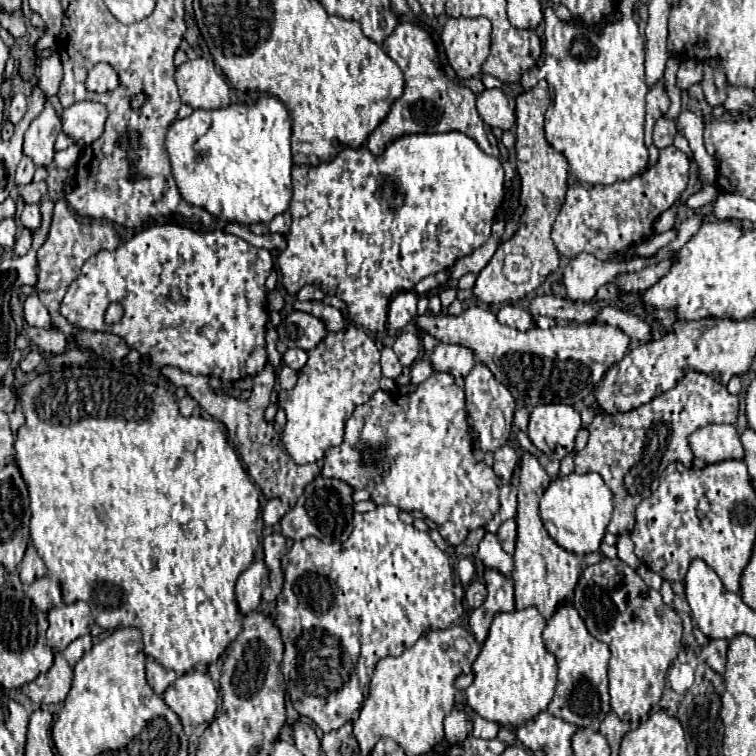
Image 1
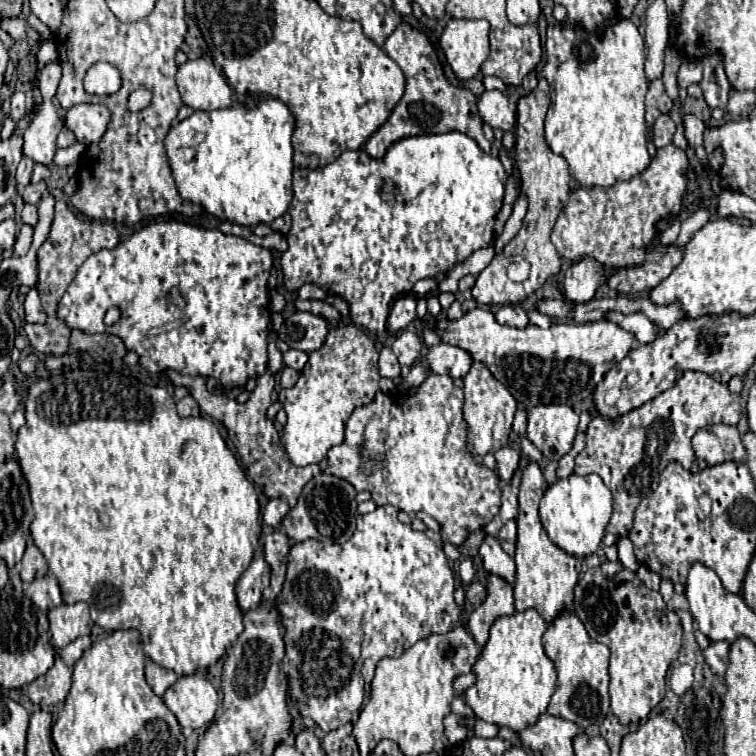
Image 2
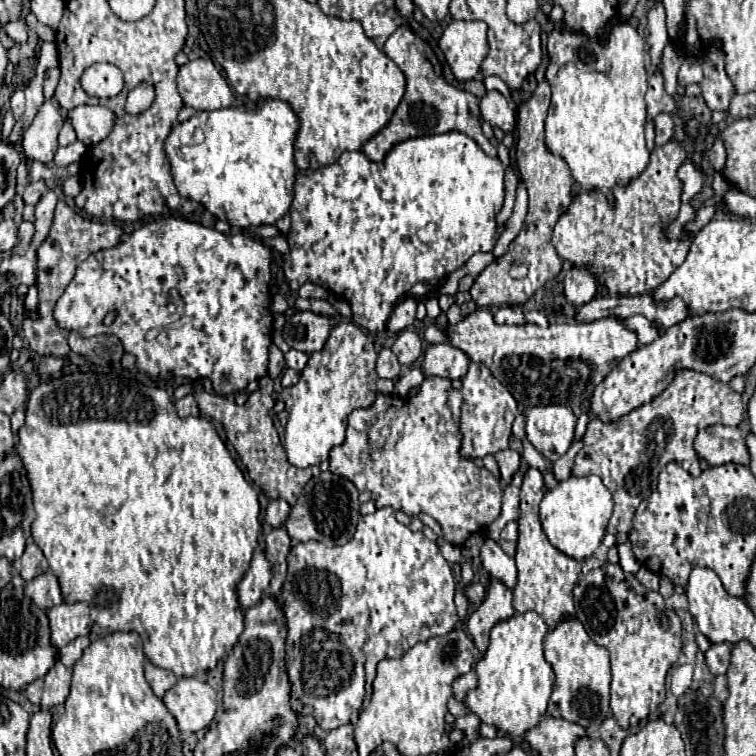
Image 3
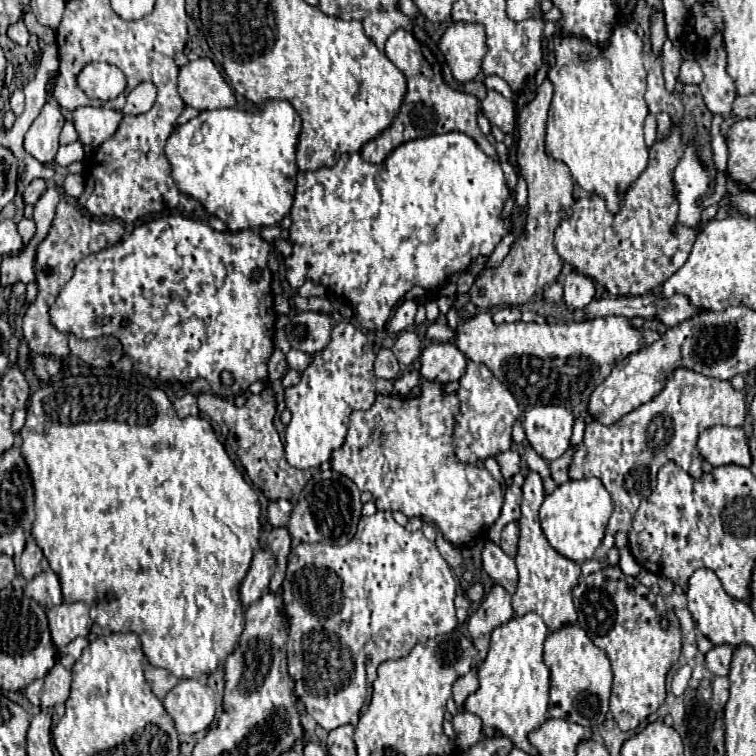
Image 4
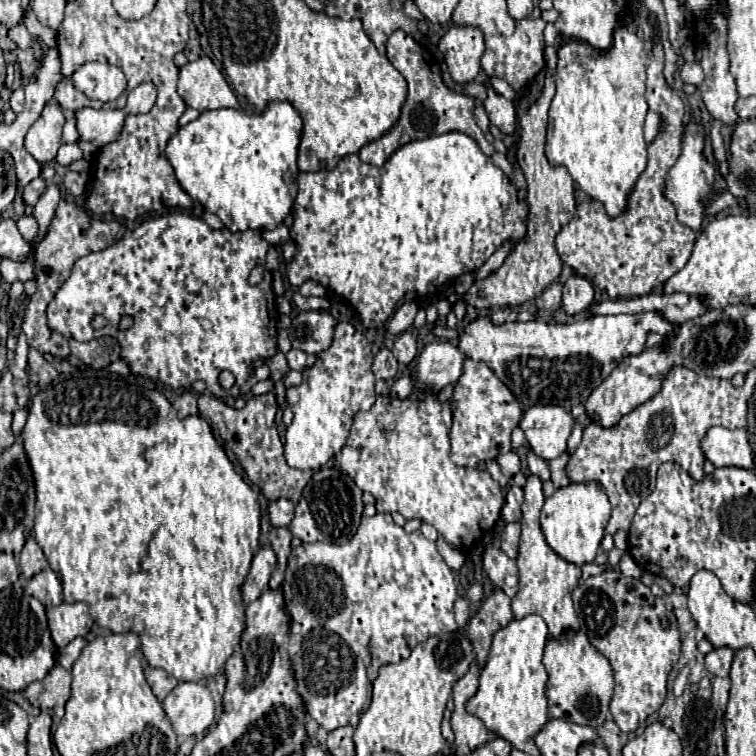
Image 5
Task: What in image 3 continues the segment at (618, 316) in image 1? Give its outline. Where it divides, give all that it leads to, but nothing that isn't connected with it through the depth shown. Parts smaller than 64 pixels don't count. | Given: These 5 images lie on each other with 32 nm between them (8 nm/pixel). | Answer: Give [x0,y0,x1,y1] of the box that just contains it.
[624,316,660,344]

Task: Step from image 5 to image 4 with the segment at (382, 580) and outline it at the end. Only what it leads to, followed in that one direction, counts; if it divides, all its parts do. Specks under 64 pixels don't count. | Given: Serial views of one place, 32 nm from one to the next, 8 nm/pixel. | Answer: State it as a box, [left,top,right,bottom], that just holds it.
[282,512,456,730]

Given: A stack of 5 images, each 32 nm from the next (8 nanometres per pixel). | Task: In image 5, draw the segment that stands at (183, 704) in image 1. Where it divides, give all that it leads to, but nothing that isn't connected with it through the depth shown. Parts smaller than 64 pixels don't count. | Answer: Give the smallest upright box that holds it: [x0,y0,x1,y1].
[162,682,214,736]

